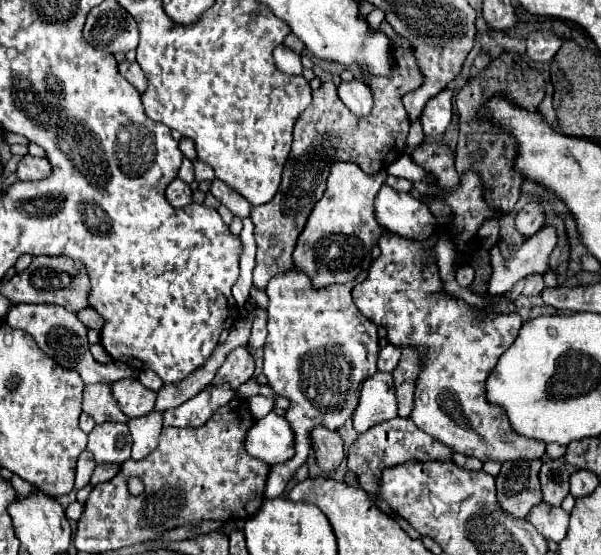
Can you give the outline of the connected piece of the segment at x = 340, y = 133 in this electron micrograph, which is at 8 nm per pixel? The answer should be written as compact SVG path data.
M383 22L377 32L385 34L391 42L395 70L387 74L387 78L375 78L375 74L367 74L361 70L365 84L371 88L373 94L373 110L371 114L359 118L343 106L343 102L329 102L329 84L323 82L321 88L313 92L313 102L307 110L297 118L295 132L293 132L293 150L285 162L283 180L267 204L251 208L251 220L255 224L255 242L257 242L257 266L253 270L253 282L259 288L265 288L267 282L281 272L293 266L293 250L303 226L315 206L315 202L323 196L329 168L339 160L355 162L363 172L375 174L385 170L395 158L405 152L405 140L409 134L409 118L403 108L401 98L419 88L423 84L423 76L415 62L413 50L409 48L405 38L399 38L397 32Z

